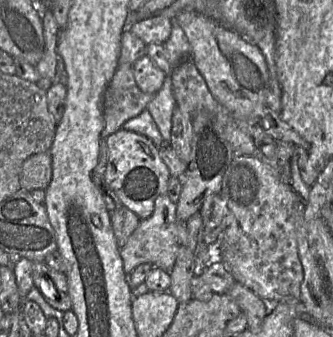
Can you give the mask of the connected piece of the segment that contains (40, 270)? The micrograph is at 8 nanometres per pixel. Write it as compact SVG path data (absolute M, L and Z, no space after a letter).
M33 262L34 286L53 308L66 312L72 309L68 279L64 273L50 268L45 262Z

